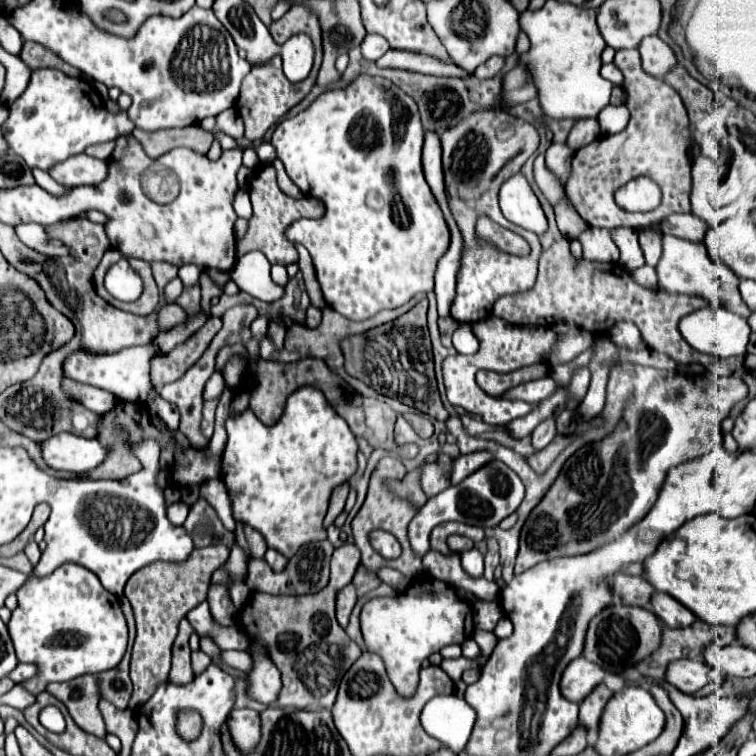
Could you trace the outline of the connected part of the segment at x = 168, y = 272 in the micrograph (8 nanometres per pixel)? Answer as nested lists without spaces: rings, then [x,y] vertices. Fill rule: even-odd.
[[[152,262],[151,269],[153,277],[160,290],[160,307],[167,305],[165,302],[164,288],[165,284],[177,276],[179,268],[173,266],[173,264],[167,264],[167,262]]]

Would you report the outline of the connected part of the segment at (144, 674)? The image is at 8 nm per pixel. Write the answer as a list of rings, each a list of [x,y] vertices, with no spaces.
[[[223,544],[195,548],[185,562],[151,562],[151,566],[143,566],[129,578],[125,586],[125,596],[129,598],[137,620],[137,638],[131,656],[131,710],[145,704],[153,696],[155,688],[167,680],[171,670],[171,646],[177,636],[179,620],[205,600],[211,574],[221,566],[221,562],[227,560],[227,556],[229,548]]]

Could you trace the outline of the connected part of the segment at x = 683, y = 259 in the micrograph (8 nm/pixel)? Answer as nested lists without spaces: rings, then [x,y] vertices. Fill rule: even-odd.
[[[665,234],[663,236],[663,252],[655,266],[655,272],[659,278],[659,290],[663,290],[663,292],[699,296],[699,298],[707,300],[707,304],[713,310],[725,308],[743,318],[751,316],[751,310],[747,308],[747,304],[743,302],[743,298],[739,294],[739,278],[723,262],[711,260],[703,242],[689,242],[689,240]]]

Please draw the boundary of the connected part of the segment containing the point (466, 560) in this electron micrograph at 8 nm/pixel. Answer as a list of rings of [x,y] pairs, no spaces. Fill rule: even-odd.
[[[477,548],[463,552],[461,554],[461,564],[463,564],[463,570],[471,578],[481,578],[483,576],[483,554]]]

